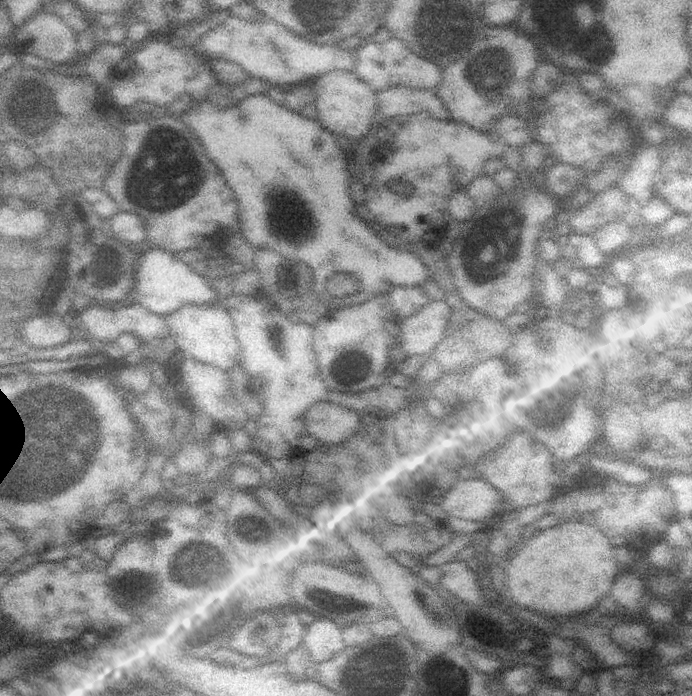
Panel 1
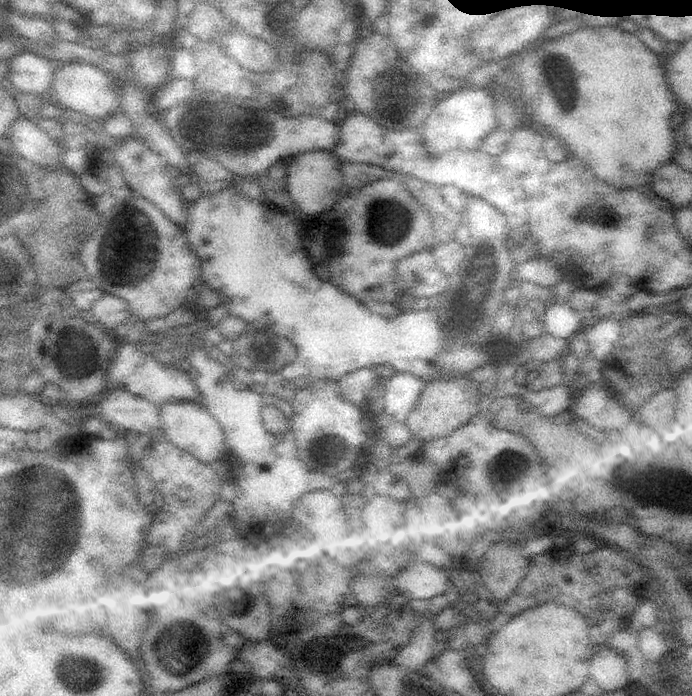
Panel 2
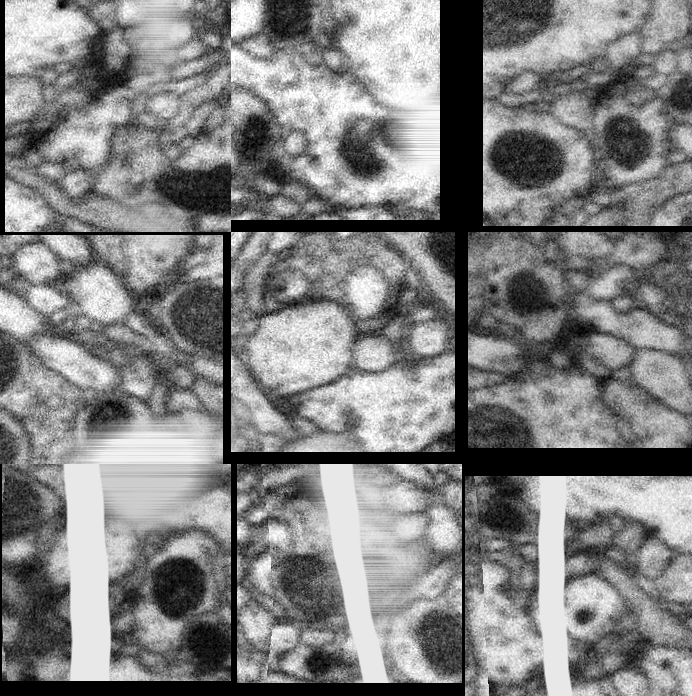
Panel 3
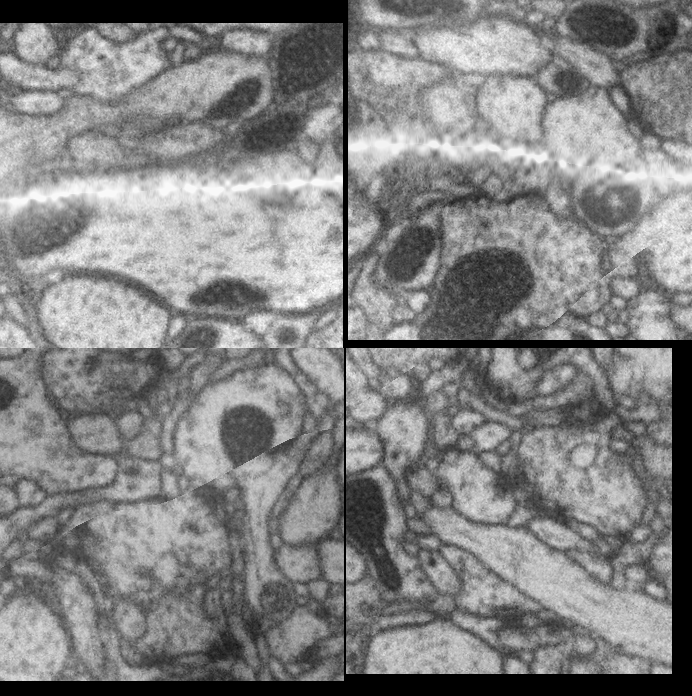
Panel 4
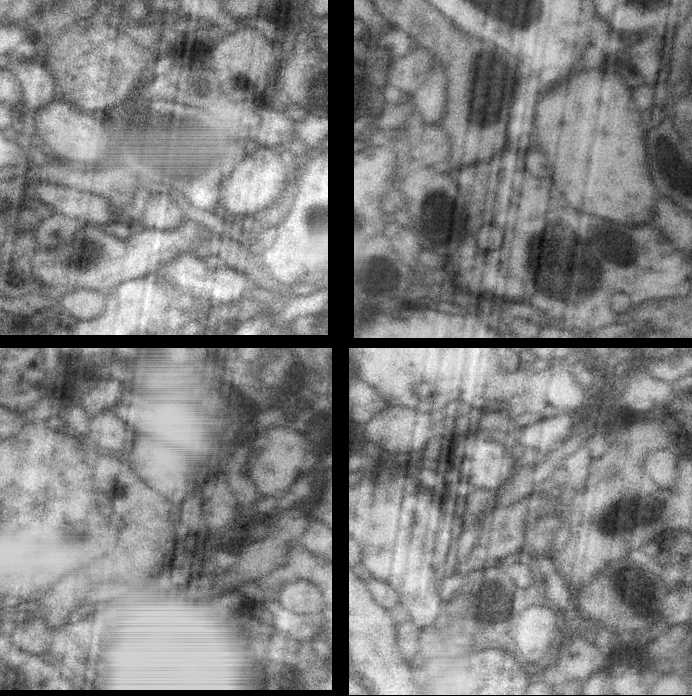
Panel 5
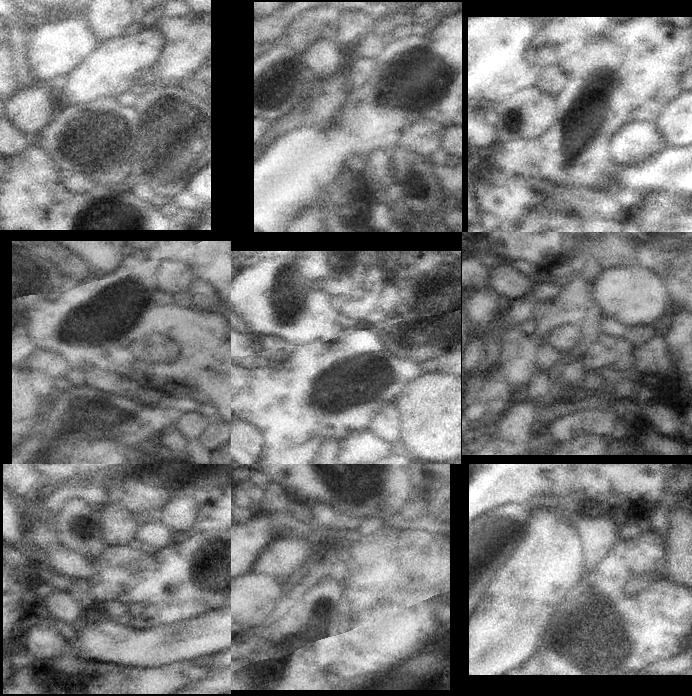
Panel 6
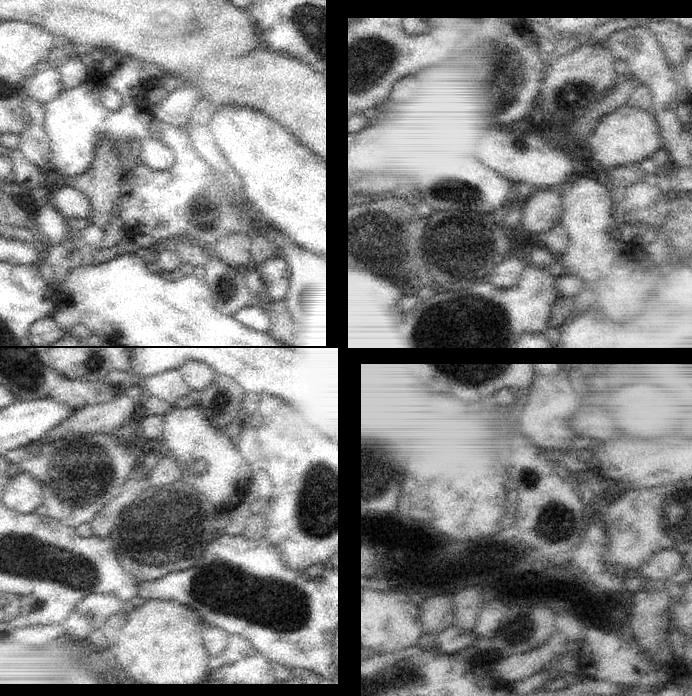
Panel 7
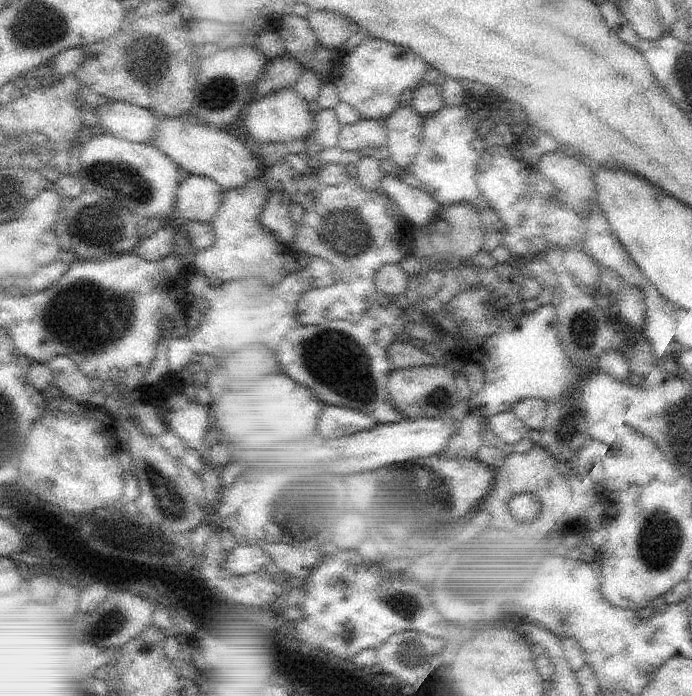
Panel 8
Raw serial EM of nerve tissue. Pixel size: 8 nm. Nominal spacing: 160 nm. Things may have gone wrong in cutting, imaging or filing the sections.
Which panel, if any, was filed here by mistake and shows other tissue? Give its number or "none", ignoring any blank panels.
4

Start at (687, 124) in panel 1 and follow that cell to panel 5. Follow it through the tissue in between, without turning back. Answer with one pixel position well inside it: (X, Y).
(674, 221)

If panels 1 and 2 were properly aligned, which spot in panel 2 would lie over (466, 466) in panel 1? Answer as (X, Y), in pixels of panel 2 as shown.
(436, 542)

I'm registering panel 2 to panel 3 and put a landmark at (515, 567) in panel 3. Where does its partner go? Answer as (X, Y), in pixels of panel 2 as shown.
(289, 400)

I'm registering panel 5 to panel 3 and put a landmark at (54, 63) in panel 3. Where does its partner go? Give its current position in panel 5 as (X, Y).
(440, 392)

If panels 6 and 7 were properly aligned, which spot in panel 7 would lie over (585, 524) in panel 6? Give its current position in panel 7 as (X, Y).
(197, 94)

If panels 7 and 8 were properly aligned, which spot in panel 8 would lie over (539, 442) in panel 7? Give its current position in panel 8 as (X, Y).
(157, 427)

